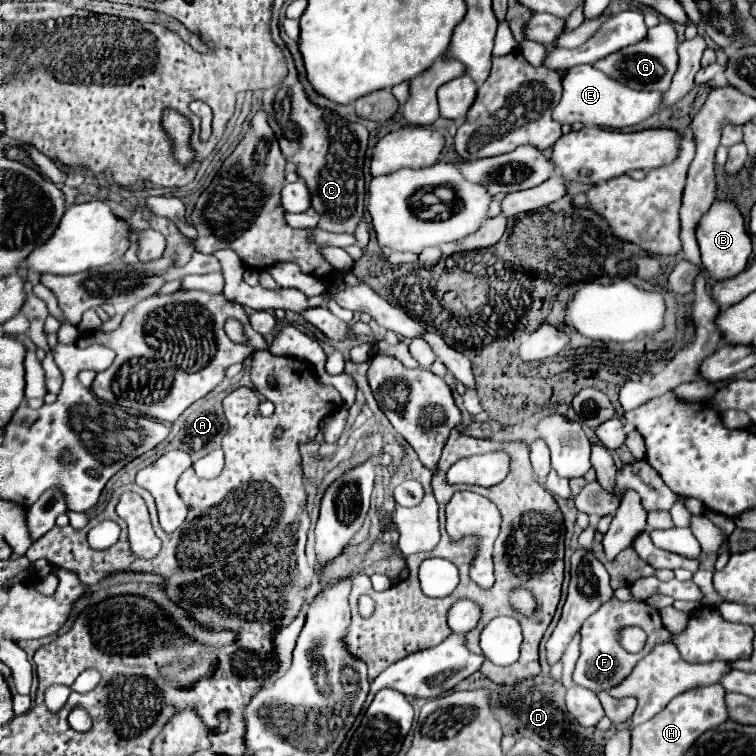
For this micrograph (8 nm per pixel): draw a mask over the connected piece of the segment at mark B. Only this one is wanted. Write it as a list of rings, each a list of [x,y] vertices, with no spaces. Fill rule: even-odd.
[[[715,202],[701,218],[697,228],[697,242],[701,250],[701,262],[713,280],[727,280],[741,274],[747,268],[751,256],[751,238],[745,228],[743,216],[729,202]]]

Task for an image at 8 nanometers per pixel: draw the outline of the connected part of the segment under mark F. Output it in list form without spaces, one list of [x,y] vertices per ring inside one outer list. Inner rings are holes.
[[[615,596],[611,600],[607,600],[597,612],[593,612],[593,616],[589,616],[583,622],[583,642],[581,642],[581,656],[577,660],[577,666],[573,670],[573,682],[589,688],[593,692],[599,690],[611,690],[615,684],[619,684],[631,670],[633,666],[653,650],[655,644],[665,642],[671,634],[667,632],[667,628],[661,624],[661,616],[655,608],[647,606],[645,602],[639,600],[629,600],[629,602],[621,602]],[[623,626],[641,626],[647,632],[647,644],[645,650],[641,650],[639,654],[629,654],[625,652],[619,642],[617,642],[617,632]]]

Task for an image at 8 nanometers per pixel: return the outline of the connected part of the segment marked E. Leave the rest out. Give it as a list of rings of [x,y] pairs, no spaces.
[[[579,64],[569,70],[563,78],[563,98],[553,110],[553,118],[561,124],[587,124],[587,126],[603,126],[603,128],[627,128],[649,118],[661,104],[659,92],[633,90],[617,80],[605,76],[603,72],[591,68],[591,64]]]

